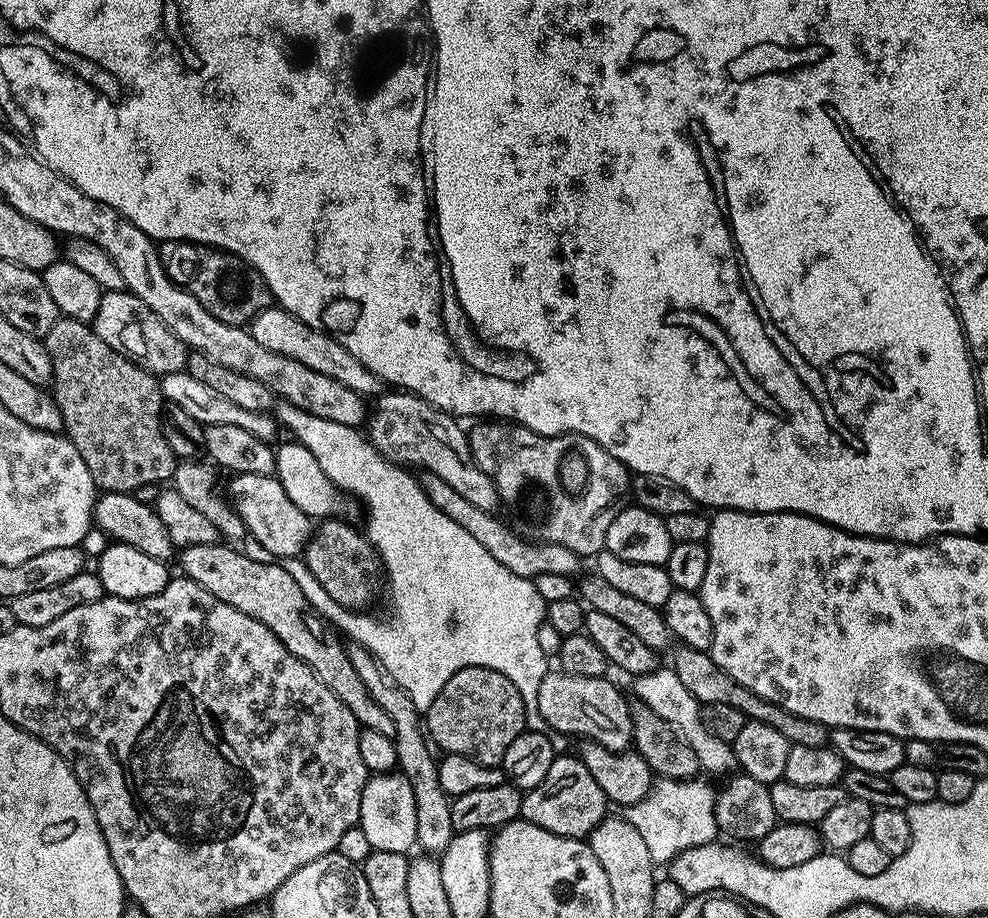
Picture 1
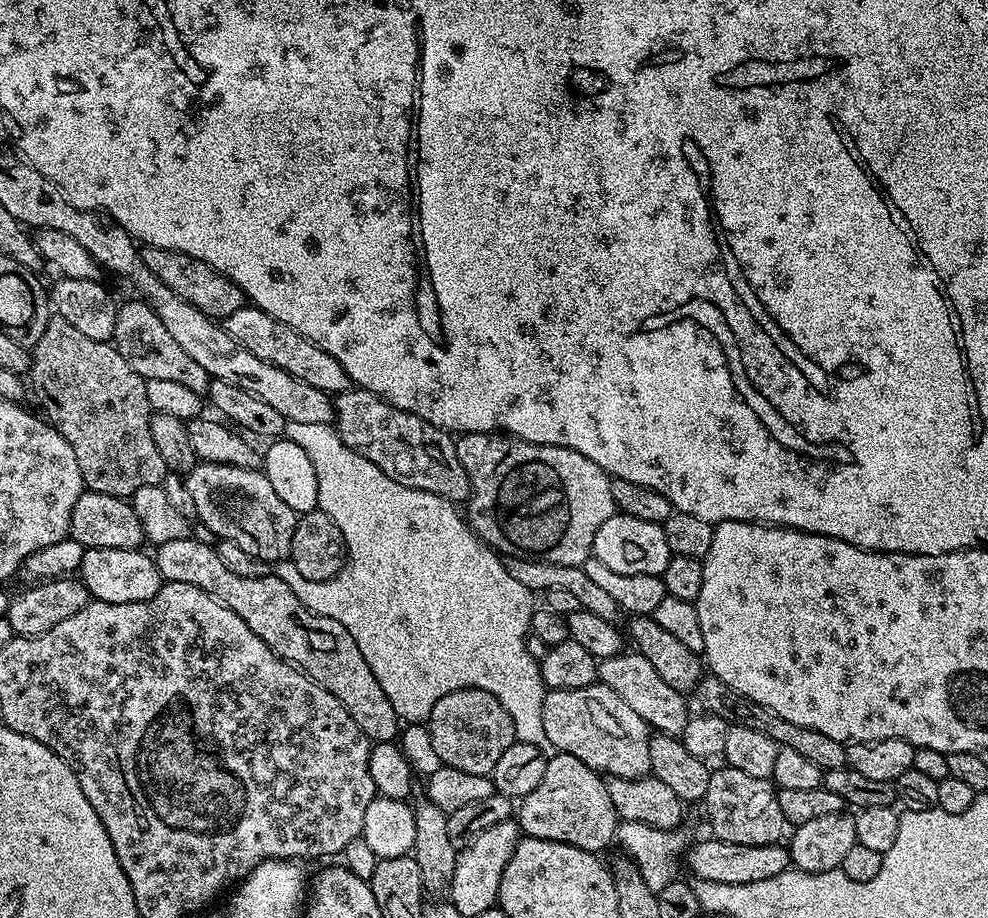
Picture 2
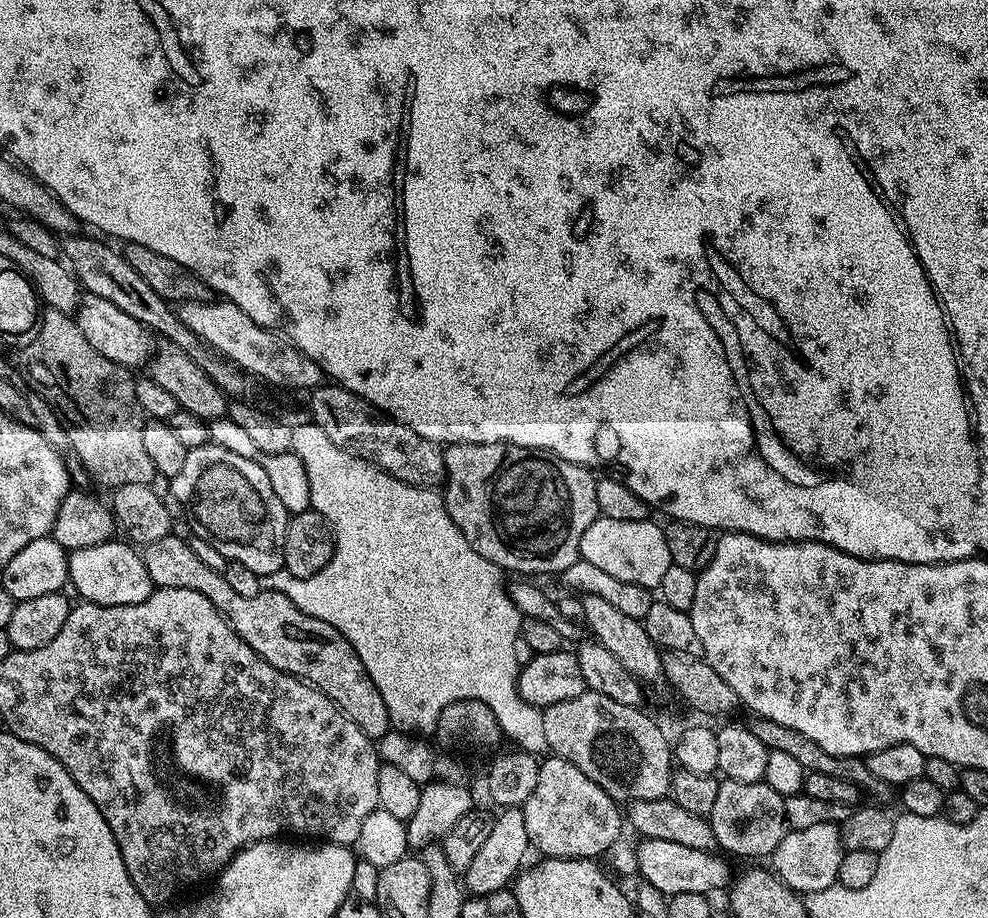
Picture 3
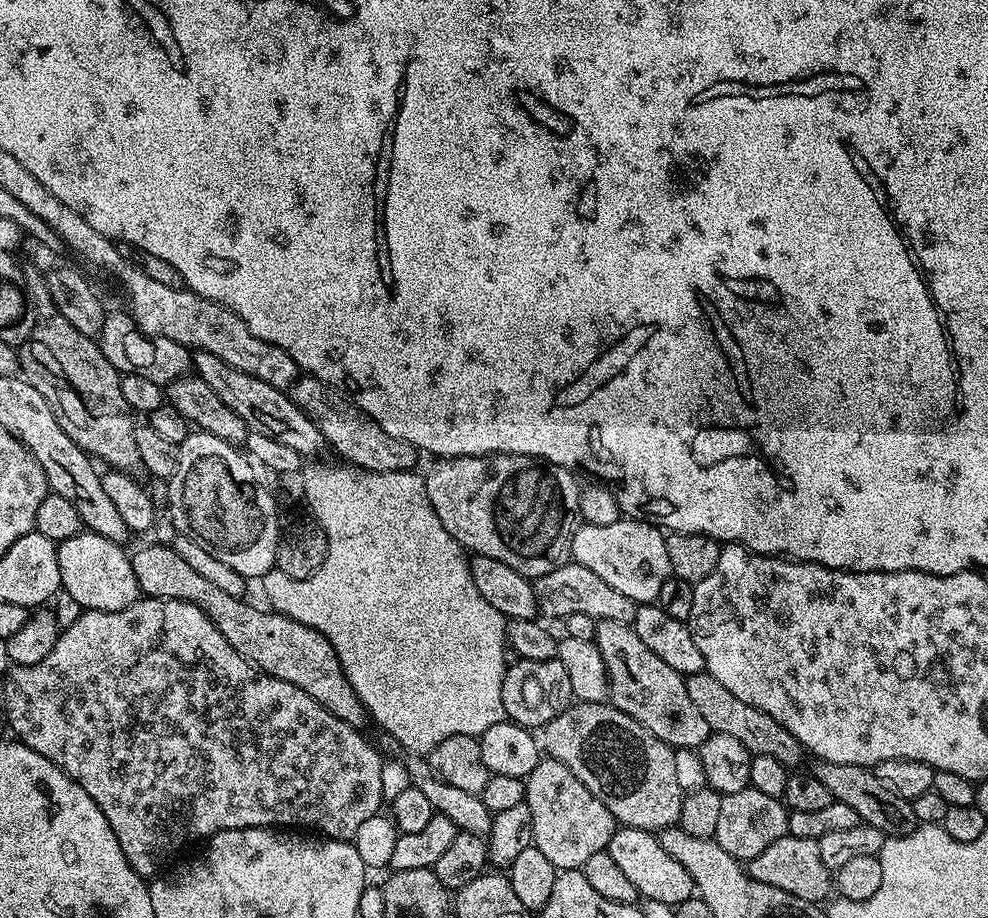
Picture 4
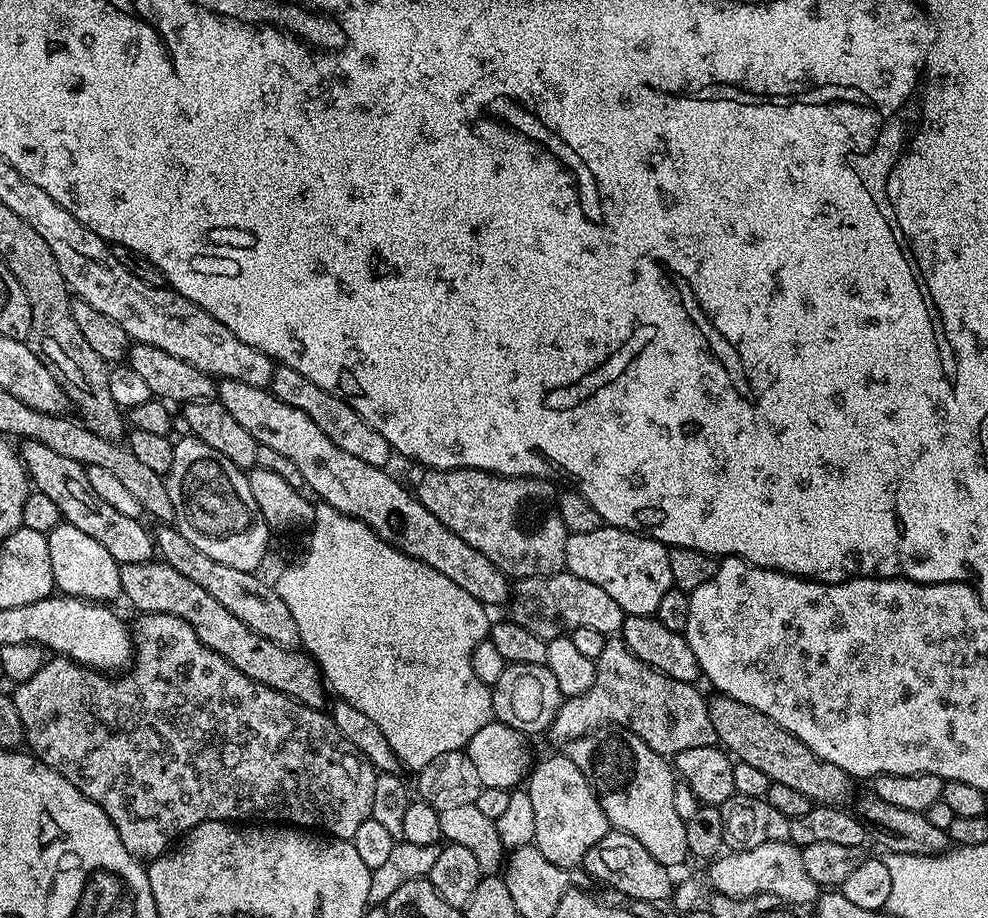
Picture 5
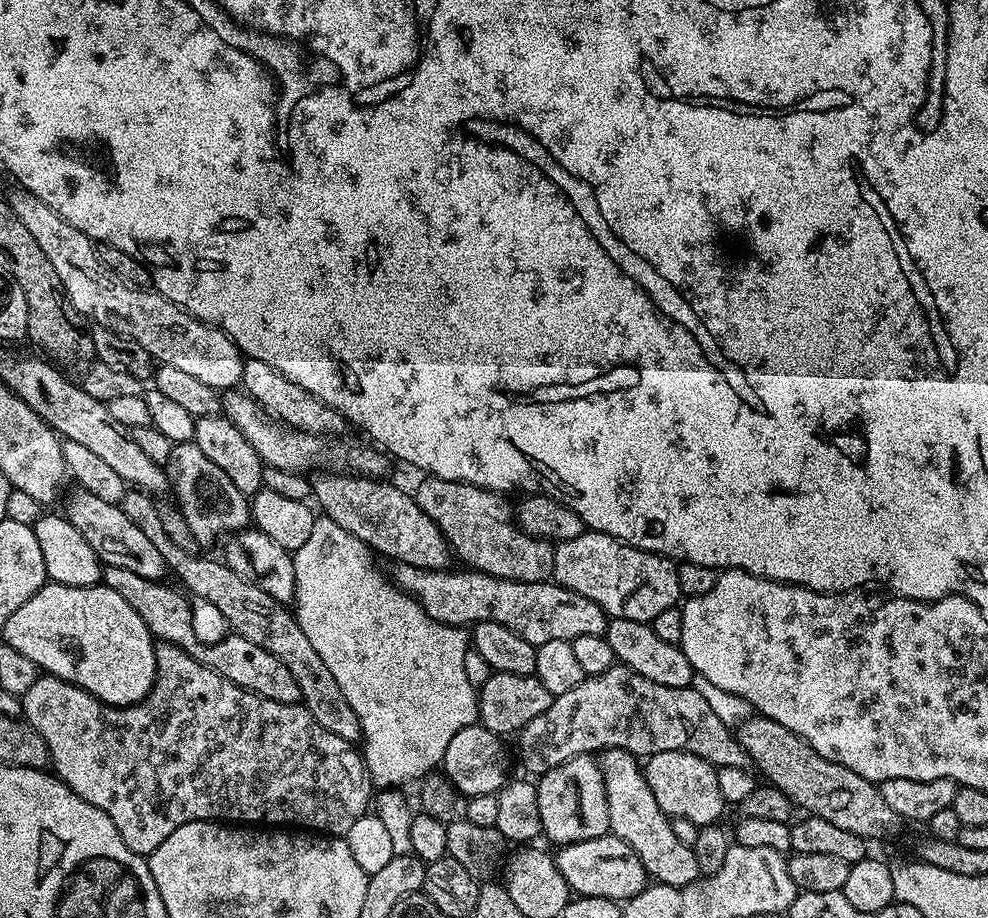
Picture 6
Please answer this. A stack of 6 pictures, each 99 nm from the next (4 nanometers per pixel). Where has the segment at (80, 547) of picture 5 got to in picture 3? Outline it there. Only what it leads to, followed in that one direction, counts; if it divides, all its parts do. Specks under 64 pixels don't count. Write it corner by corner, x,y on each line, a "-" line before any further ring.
113,538
105,544
68,552
68,584
76,587
81,601
102,606
130,606
150,598
154,585
150,574
146,574
143,555
131,543
119,544
118,540

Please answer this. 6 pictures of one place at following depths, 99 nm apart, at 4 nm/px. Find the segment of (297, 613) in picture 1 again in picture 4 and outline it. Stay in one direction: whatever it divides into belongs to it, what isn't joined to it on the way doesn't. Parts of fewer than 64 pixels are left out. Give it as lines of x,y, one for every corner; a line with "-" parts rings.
167,543
148,544
145,548
138,549
137,552
133,551
131,557
134,578
145,597
153,600
181,600
198,606
208,615
210,622
214,626
218,626
218,630
222,630
222,638
226,638
226,642
230,642
230,646
234,646
234,650
238,650
238,654
242,654
242,658
255,664
259,671
277,676
279,680
285,680
306,690
306,694
310,694
310,698
314,698
314,702
318,702
326,710
330,710
330,714
334,714
334,718
342,718
342,722
346,722
351,728
360,730
365,727
363,724
364,720
366,724
366,713
362,702
358,698
358,694
354,694
354,686
350,686
350,682
338,662
338,654
334,654
334,648
330,646
328,639
322,634
318,634
318,630
285,616
282,612
275,610
263,612
262,609
247,604
247,599
226,594
226,590
221,590
219,586
212,585
207,578
202,578
202,574
193,570

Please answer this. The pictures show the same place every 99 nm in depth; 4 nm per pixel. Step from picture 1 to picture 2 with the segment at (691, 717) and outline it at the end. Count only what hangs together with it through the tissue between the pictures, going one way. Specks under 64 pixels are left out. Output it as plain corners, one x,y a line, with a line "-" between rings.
635,650
625,651
614,657
601,659
598,664
599,683
610,686
626,706
630,706
648,723
649,729
666,736
679,737
683,733
690,715
685,693
674,690
658,675
658,670
646,662
646,658

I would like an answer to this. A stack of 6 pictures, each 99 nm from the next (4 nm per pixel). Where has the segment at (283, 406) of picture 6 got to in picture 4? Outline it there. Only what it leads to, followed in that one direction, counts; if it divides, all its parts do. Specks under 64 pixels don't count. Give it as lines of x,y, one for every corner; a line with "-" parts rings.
307,374
301,375
291,386
290,395
294,406
318,426
325,445
337,452
341,461
366,472
407,472
415,469
417,449
398,438
390,438
378,422
371,420
361,408
356,407
347,396
320,380

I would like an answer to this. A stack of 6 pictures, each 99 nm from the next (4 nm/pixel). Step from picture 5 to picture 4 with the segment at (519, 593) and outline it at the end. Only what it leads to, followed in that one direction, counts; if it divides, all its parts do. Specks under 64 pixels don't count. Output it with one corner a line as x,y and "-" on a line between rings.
575,562
558,566
558,570
550,570
550,574
535,577
532,592
536,596
539,615
553,616
556,622
563,621
570,614
590,614
590,618
597,621
631,624
638,607
633,600
626,598
626,594
614,590
614,586
609,586
607,582
602,582
594,570
586,570
586,566

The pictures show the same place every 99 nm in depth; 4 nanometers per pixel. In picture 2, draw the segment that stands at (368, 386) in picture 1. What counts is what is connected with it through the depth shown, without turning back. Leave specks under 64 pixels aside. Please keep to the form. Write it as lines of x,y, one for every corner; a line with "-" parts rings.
245,306
234,310
234,314
230,314
222,326
242,346
246,346
250,354
262,358
262,362
270,362
270,366
278,366
278,370
286,370
286,374
294,374
294,378
302,378
302,382
310,382
310,386
318,386
318,390
339,394
353,387
352,380
346,370
342,370
342,362
338,362
338,358
326,354
326,350
298,334
298,330
278,322
261,308

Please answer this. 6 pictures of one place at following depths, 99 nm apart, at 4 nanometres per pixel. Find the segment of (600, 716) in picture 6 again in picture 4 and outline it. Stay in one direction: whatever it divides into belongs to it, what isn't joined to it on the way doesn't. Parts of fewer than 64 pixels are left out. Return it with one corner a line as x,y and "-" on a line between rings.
598,620
596,622
596,645
606,662
608,694
610,703
622,714
630,714
634,722
642,722
654,738
662,738
674,750
677,748
699,749
702,742
712,735
712,727
698,714
690,694
686,691
686,679
679,672
670,670
658,654
653,654
642,643
642,638
631,624

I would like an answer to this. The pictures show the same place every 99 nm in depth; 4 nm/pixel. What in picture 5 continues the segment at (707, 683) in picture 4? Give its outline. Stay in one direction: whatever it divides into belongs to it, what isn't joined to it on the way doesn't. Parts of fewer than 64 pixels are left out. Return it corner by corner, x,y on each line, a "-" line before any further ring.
713,695
708,700
710,722
714,722
717,741
739,763
754,766
766,774
768,781
782,786
791,786
800,794
806,794
816,806
844,806
852,796
853,781
834,762
820,760
794,734
790,734
774,718
766,718
762,710
746,706
729,696

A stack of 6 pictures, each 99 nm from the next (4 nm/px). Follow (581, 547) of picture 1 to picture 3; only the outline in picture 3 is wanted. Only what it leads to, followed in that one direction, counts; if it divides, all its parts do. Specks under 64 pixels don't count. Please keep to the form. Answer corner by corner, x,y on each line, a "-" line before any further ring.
509,443
449,444
443,449
443,454
446,483
443,485
442,495
446,506
446,514
450,514
454,526
458,526
458,530
462,530
462,534
466,534
466,542
470,542
470,546
474,546
474,550
478,550
478,554
482,554
482,558
494,562
502,570
508,571
509,568
512,574
523,574
528,578
548,576
551,572
563,574
567,568
574,566
576,560
580,559
582,534
586,534
586,526
590,526
590,522
594,522
598,515
598,504
596,502
597,477
589,469
583,468
581,464
566,462
562,458
545,454
534,448
523,448
517,444

